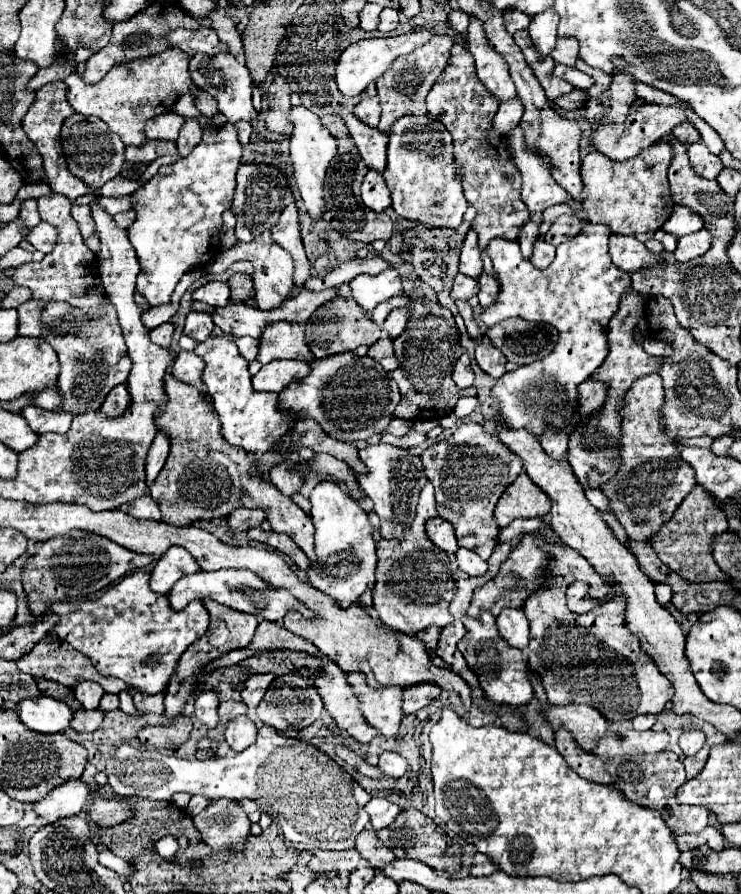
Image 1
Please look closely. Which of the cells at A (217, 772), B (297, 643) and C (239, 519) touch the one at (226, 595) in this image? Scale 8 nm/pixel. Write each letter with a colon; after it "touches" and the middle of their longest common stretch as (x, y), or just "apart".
A: apart
B: touches (269, 620)
C: apart

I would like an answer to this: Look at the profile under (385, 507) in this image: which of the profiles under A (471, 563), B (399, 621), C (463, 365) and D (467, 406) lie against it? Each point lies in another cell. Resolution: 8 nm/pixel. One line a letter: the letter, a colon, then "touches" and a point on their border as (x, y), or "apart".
A: apart
B: touches (405, 532)
C: apart
D: apart

